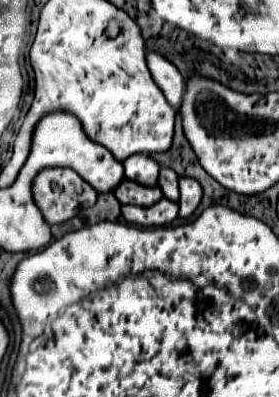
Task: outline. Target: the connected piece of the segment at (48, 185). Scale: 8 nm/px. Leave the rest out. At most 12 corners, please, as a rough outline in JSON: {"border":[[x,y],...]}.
{"border":[[45,168],[33,198],[49,224],[97,202],[71,168]]}

